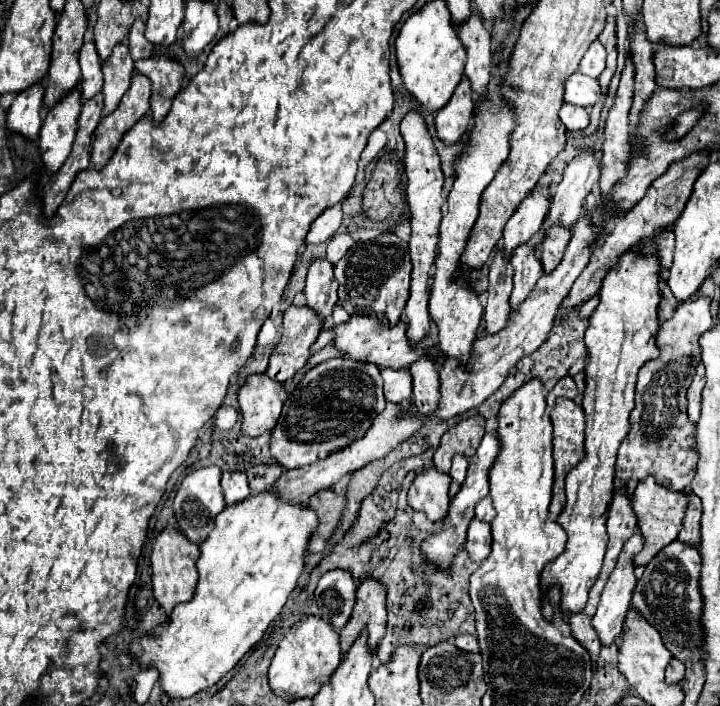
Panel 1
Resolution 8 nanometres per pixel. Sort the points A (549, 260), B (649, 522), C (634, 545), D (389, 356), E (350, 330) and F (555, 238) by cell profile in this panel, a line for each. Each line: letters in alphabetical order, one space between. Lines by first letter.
A F
B
C
D E

